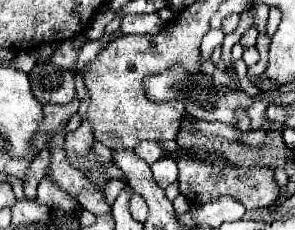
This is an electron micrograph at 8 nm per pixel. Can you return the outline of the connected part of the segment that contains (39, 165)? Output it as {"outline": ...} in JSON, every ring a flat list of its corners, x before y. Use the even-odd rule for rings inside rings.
{"outline":[[45,146,31,162,29,174,25,178,25,198,35,198,37,184,41,182,41,178,45,178,49,174,49,168,51,168,51,150,49,150,49,146]]}

